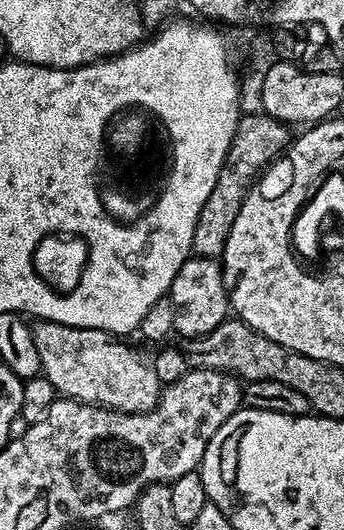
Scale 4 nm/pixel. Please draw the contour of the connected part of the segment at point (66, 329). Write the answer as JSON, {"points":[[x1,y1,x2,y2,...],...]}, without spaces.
{"points":[[35,320,31,333,33,342,37,342,42,375,62,397,125,413,151,412,159,403,163,385,150,363,146,359,143,361,129,345,123,344,127,342,110,332]]}

